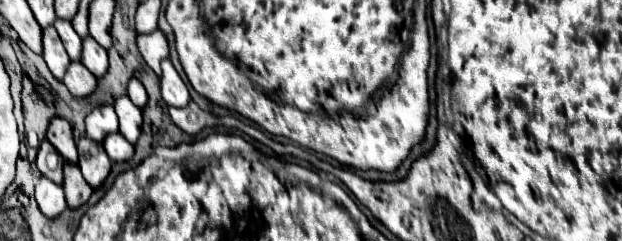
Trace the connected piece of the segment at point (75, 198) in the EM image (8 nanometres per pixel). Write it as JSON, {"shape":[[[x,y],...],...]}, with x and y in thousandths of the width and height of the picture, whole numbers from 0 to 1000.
{"shape":[[[113,672],[103,680],[103,763],[100,772],[103,772],[113,863],[125,863],[138,846],[148,805],[148,772],[135,747],[125,680],[113,680]]]}

